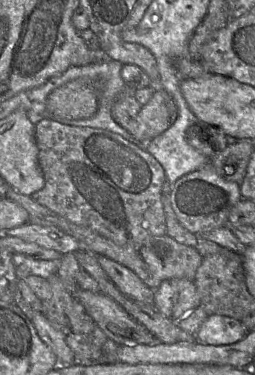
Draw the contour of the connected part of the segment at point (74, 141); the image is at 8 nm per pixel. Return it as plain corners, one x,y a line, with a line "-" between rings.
43,118
37,123
35,139
38,147
38,161
45,179
43,189
35,192
31,196
35,202
64,217
68,221
85,227
119,245
139,244
151,237
166,235
166,216
163,204
162,186
167,181
167,178
161,164
140,143
136,144
128,141
121,135
106,129
75,127
62,124
53,118

